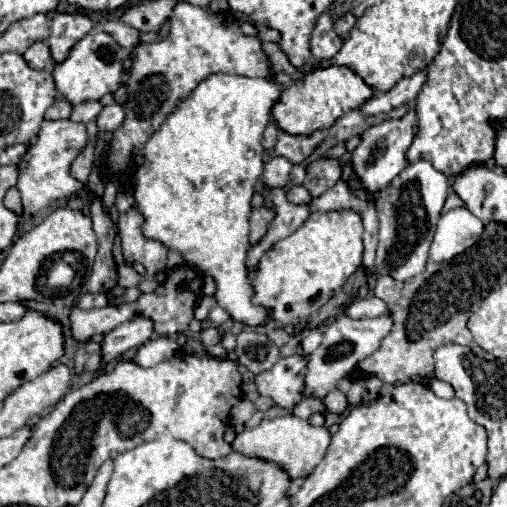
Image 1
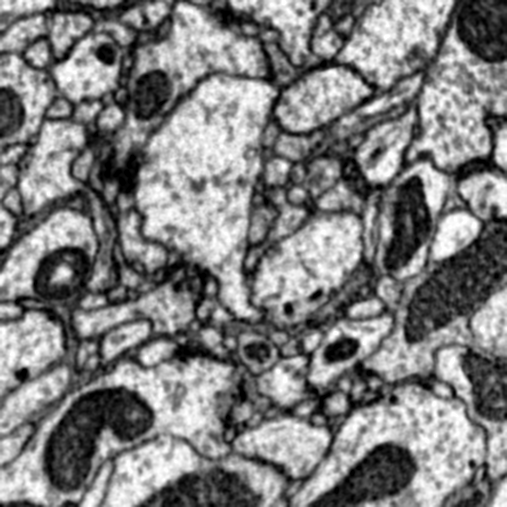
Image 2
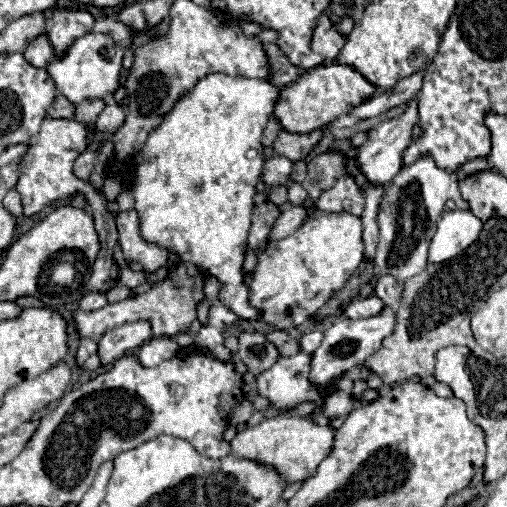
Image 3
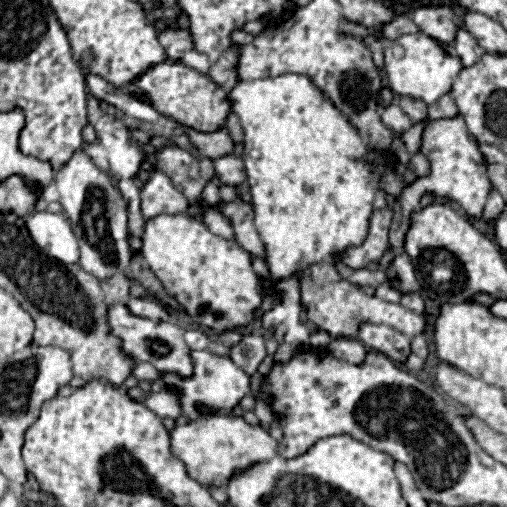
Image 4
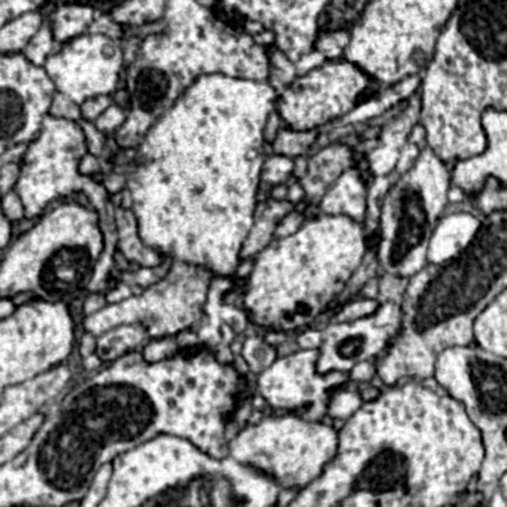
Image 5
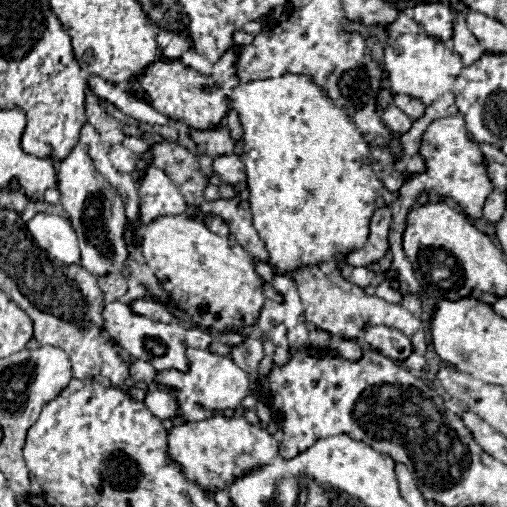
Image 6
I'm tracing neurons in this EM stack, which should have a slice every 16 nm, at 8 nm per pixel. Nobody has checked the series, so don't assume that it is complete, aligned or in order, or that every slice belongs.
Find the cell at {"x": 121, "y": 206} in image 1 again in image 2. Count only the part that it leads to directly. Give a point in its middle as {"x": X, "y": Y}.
{"x": 126, "y": 202}

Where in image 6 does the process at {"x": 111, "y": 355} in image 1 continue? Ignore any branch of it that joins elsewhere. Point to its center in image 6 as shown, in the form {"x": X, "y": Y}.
{"x": 394, "y": 344}

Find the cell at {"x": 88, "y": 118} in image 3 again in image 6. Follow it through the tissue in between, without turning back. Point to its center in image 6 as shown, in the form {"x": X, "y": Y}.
{"x": 411, "y": 107}

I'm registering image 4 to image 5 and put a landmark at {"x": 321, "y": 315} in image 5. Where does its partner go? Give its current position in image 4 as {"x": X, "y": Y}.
{"x": 185, "y": 315}

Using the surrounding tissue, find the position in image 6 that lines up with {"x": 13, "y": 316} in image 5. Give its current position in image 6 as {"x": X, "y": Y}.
{"x": 493, "y": 316}

